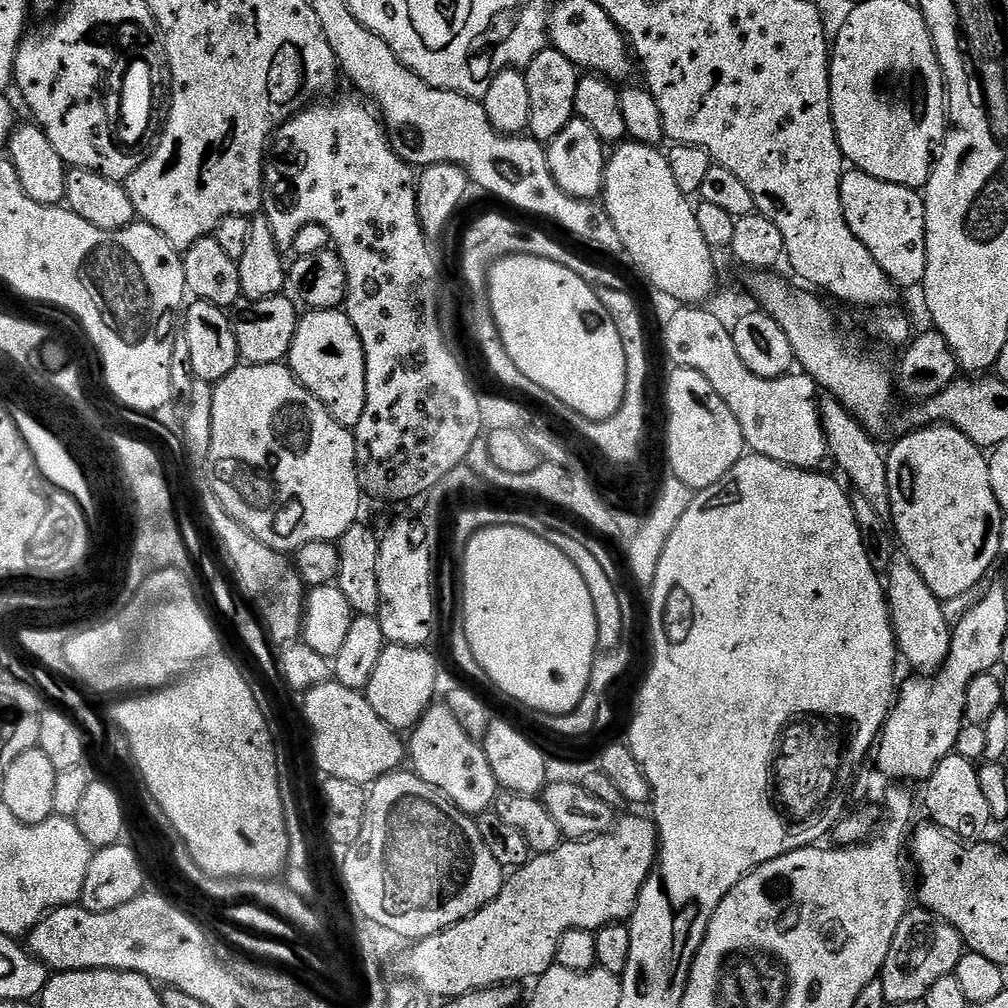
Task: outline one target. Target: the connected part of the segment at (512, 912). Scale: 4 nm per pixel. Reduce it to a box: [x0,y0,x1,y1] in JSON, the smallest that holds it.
[404,815,658,998]

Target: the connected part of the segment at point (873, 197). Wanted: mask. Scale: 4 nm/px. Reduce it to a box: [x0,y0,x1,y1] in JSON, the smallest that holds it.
[840,170,926,289]

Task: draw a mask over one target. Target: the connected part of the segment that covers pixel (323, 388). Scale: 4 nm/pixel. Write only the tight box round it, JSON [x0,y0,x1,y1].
[286,310,366,429]

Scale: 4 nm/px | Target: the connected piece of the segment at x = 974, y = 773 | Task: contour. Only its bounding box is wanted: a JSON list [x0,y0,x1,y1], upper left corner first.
[922,754,993,842]

